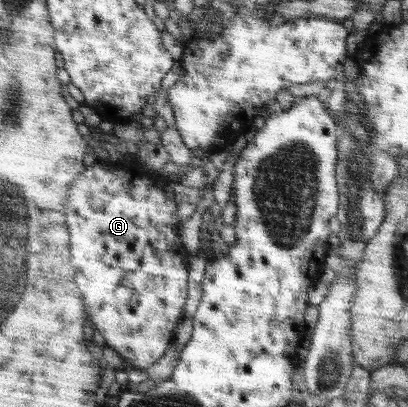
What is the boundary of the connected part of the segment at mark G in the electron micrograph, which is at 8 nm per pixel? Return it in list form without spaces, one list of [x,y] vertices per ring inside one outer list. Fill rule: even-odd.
[[[95,162],[85,169],[77,182],[72,182],[68,196],[64,198],[64,211],[69,214],[75,284],[82,294],[85,312],[106,344],[126,364],[146,370],[167,352],[177,324],[183,320],[190,262],[188,252],[179,244],[175,202],[167,198],[165,190],[131,190],[132,180],[133,175],[101,174],[101,162]]]

